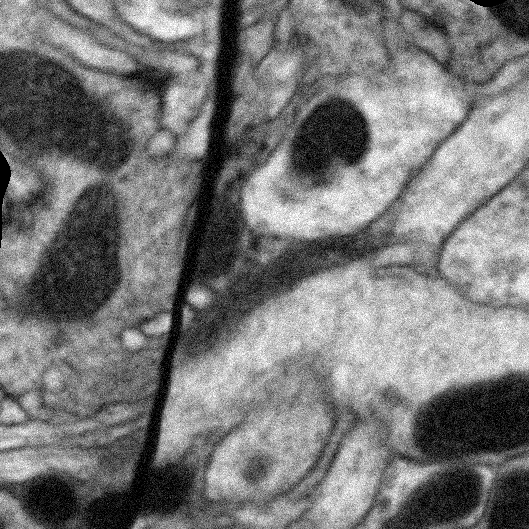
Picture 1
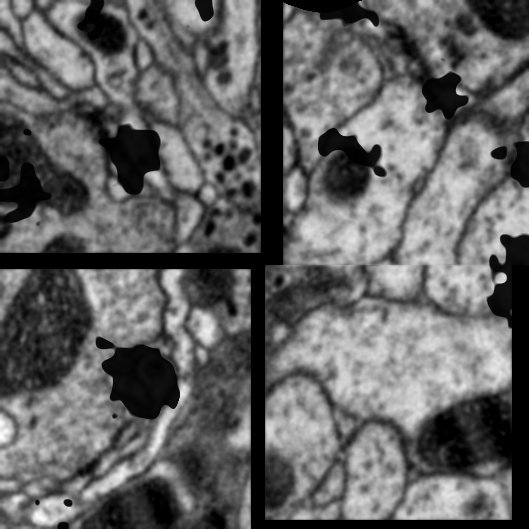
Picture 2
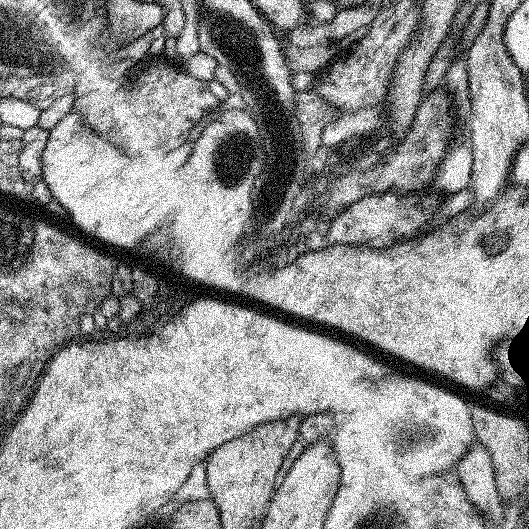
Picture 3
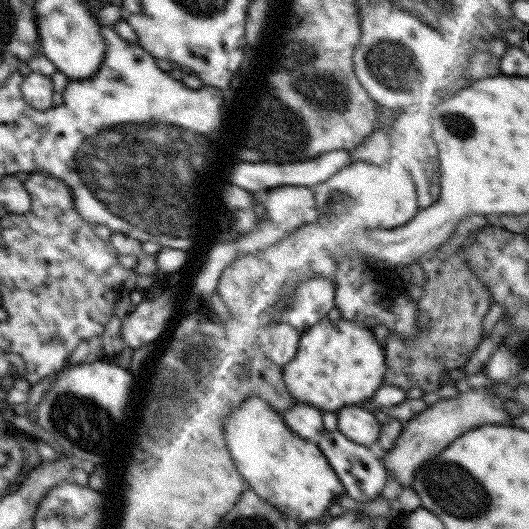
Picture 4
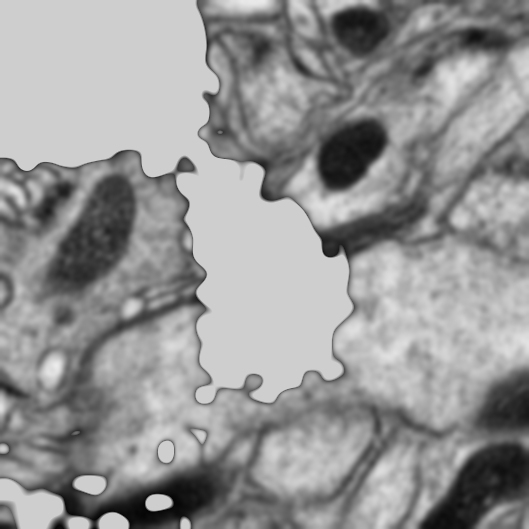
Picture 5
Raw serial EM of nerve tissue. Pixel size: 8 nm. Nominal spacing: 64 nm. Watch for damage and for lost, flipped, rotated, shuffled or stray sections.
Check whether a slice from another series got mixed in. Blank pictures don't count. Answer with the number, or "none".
4

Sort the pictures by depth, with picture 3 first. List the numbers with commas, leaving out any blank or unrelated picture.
3, 5, 1, 2

